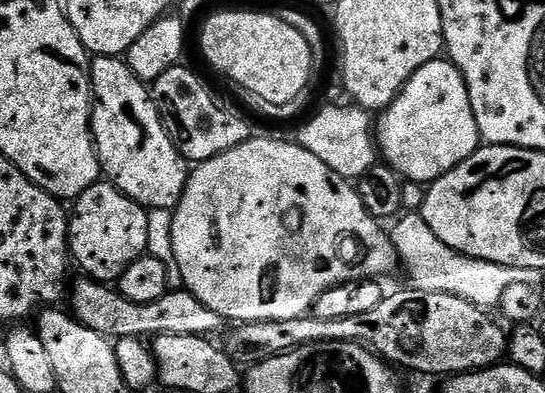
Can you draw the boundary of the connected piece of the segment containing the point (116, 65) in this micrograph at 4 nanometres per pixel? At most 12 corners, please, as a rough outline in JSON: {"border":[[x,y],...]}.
{"border":[[93,57],[92,140],[107,181],[175,211],[190,166],[123,57]]}

